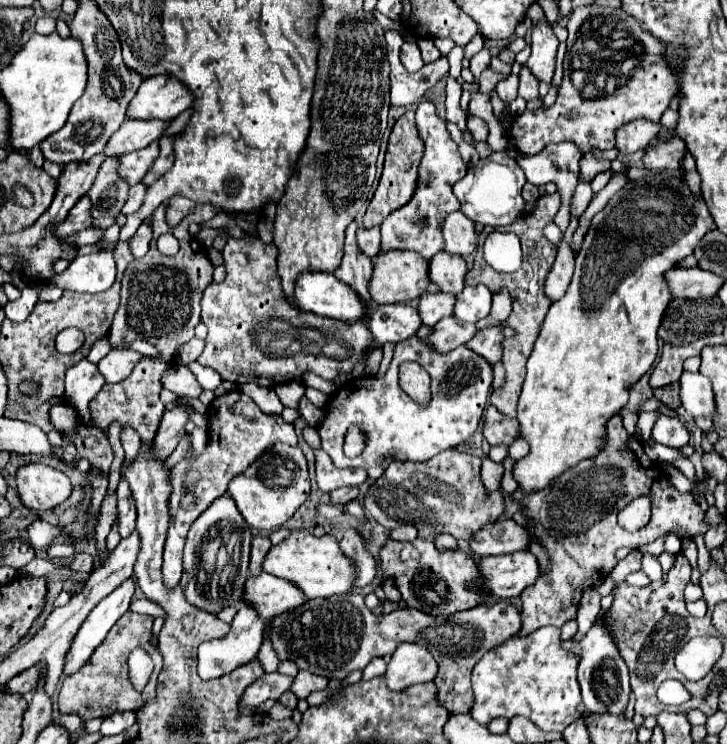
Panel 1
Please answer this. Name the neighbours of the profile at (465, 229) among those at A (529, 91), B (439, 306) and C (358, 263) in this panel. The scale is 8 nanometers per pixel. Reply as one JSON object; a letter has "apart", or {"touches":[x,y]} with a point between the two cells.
{"A":"apart","B":"apart","C":"apart"}

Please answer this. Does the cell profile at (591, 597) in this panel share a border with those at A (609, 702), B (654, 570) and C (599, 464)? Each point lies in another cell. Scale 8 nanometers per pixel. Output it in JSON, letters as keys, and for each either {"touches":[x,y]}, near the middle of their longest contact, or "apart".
{"A":{"touches":[584,635]},"B":"apart","C":{"touches":[580,601]}}

